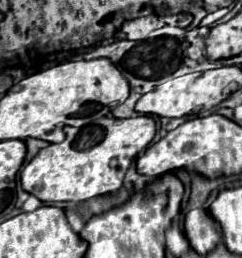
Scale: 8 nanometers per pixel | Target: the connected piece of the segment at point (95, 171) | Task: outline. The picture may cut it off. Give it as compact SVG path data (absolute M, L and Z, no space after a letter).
M135 116L135 118L99 118L93 124L87 124L83 128L65 126L65 140L59 144L49 144L47 148L39 150L39 154L21 170L21 186L37 196L43 202L83 202L95 196L113 194L121 188L123 176L133 162L133 158L149 146L149 142L155 136L155 120L151 116Z

